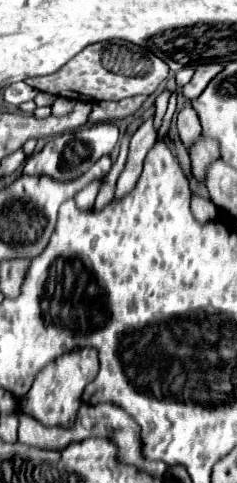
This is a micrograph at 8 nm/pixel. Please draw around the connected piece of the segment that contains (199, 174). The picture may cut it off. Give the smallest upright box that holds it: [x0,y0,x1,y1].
[190,136,220,184]

